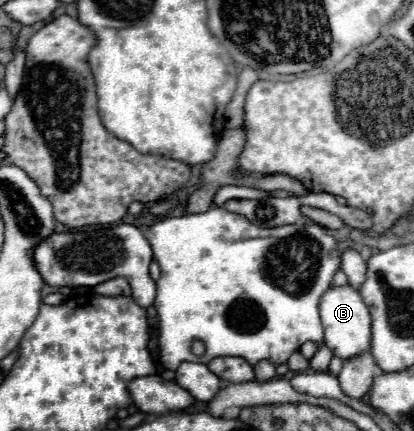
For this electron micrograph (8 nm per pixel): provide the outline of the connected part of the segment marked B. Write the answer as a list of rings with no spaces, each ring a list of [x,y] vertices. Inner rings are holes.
[[[350,284],[346,286],[330,286],[320,296],[320,320],[324,326],[324,344],[332,350],[332,354],[340,358],[352,358],[360,352],[370,350],[370,312],[364,304],[358,290],[354,290]]]

